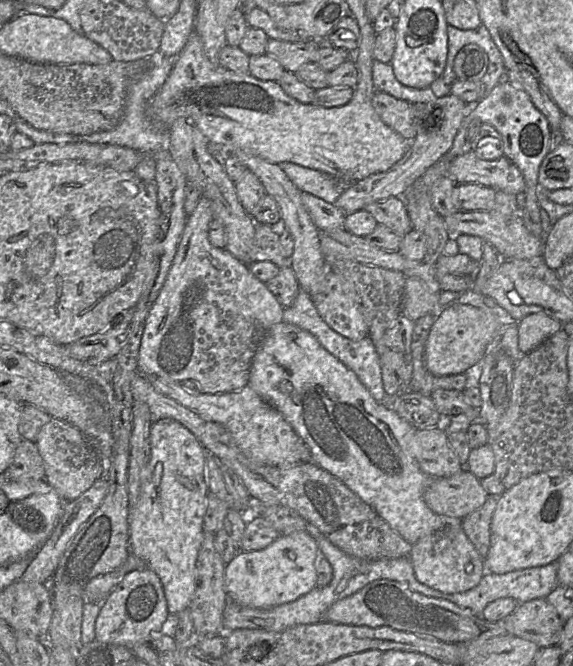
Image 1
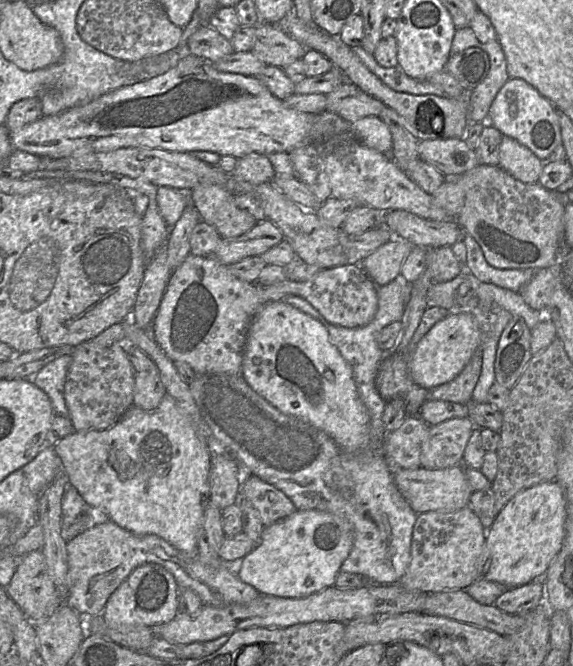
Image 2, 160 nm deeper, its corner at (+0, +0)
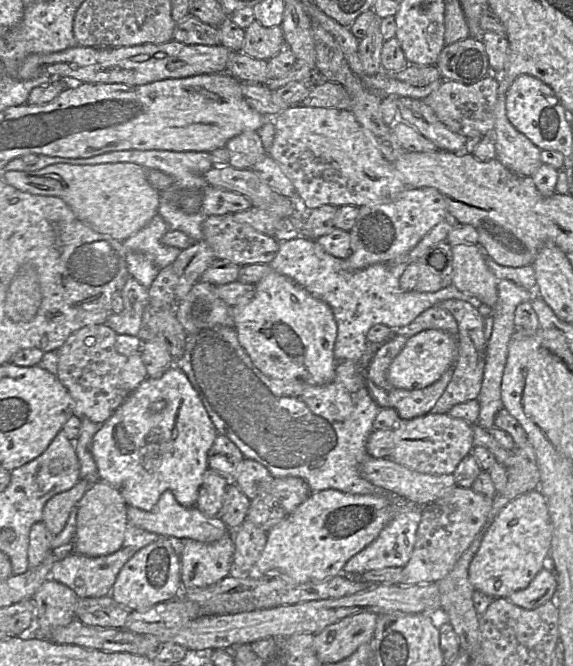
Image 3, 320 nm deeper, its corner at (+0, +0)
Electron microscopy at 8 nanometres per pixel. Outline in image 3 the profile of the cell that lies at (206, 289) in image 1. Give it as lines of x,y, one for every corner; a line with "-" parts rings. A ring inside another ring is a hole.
199,280
187,296
176,303
176,318
187,335
217,326
234,327
232,307
216,295
215,286

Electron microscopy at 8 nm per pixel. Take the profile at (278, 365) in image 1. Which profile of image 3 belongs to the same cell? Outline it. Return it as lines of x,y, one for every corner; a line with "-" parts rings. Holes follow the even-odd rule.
272,270
255,284
252,300
232,307
232,311
239,344
254,366
266,376
273,379
300,380
310,385
326,385
335,379
334,346
337,323
332,309
291,278

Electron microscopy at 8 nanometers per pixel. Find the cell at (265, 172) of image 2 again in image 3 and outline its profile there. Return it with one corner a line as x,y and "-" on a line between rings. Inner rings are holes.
246,130
225,145
229,154
229,165
236,169
249,169
268,155
256,131

